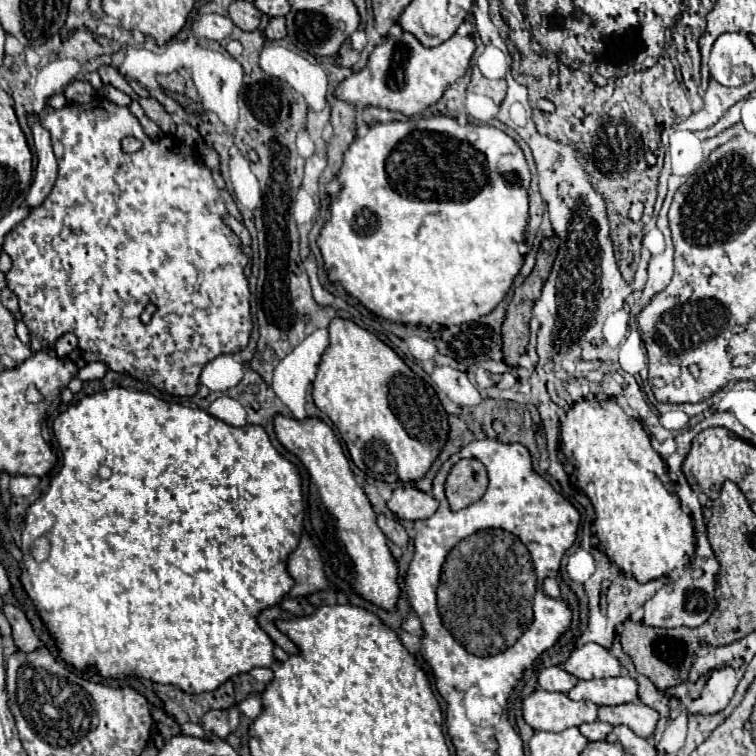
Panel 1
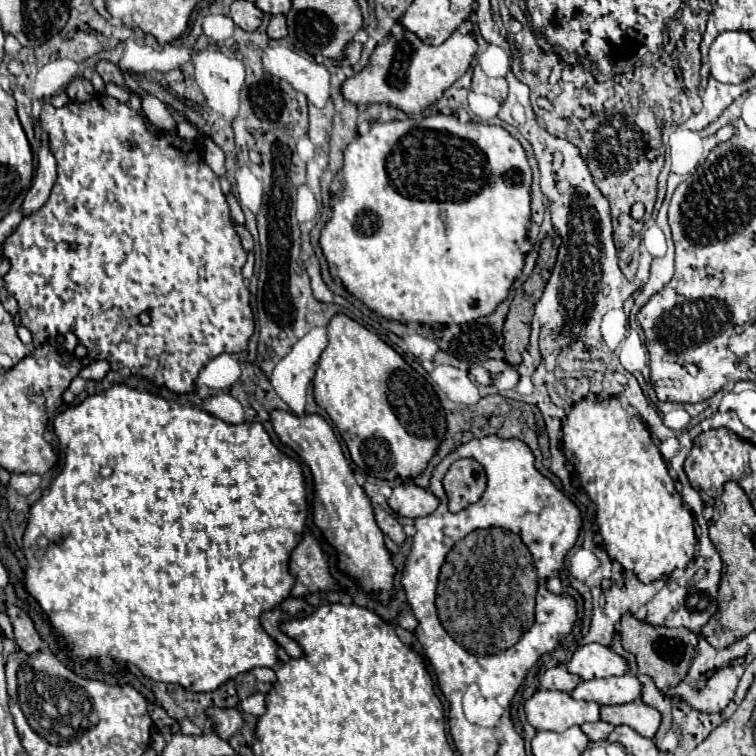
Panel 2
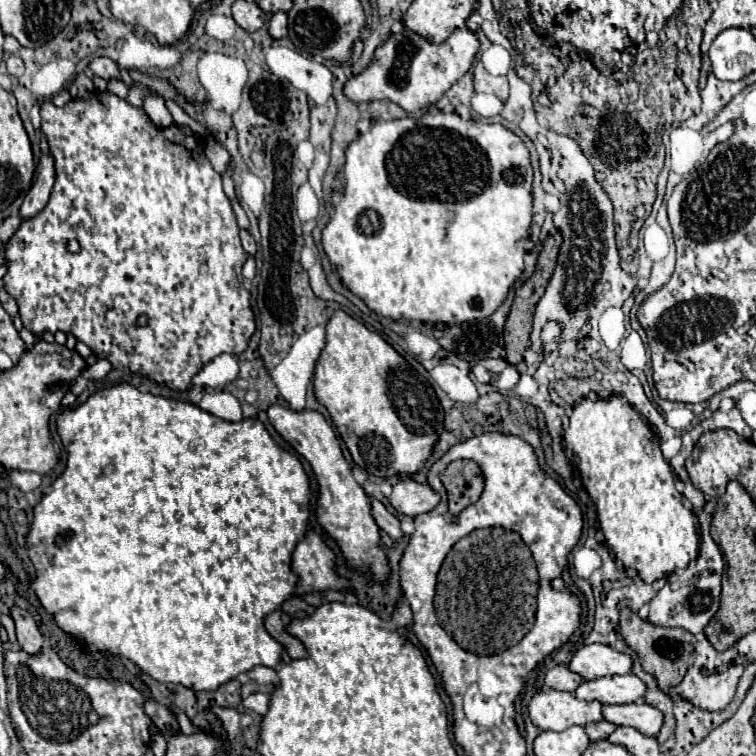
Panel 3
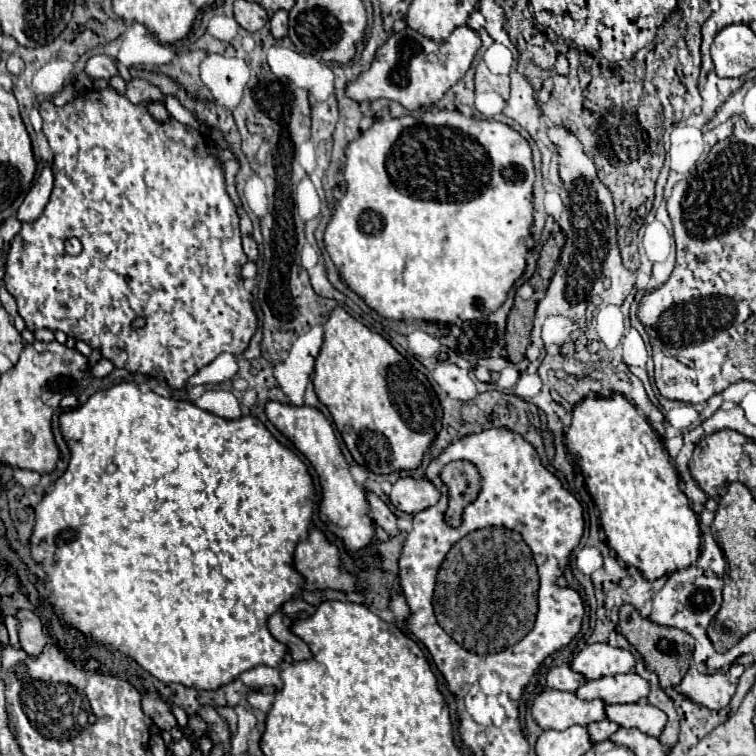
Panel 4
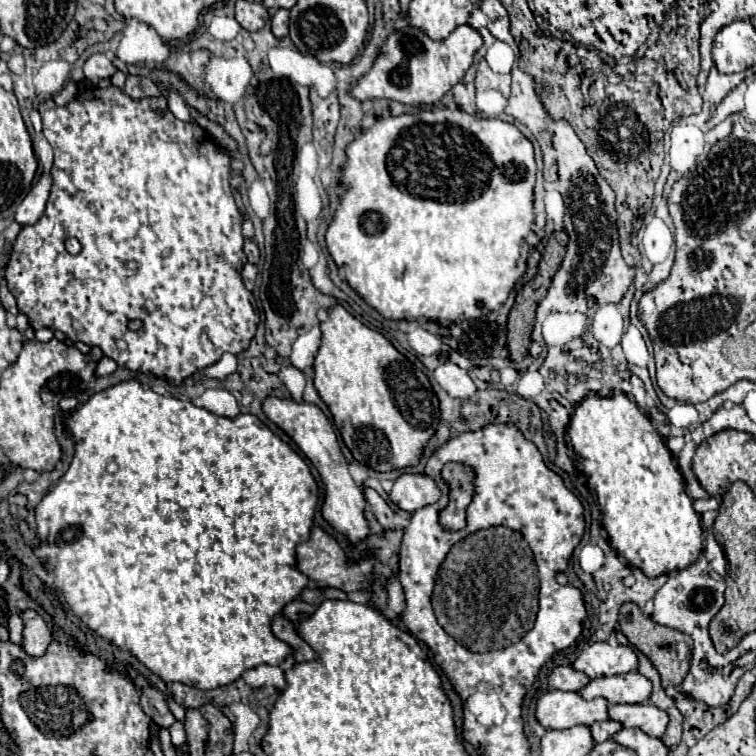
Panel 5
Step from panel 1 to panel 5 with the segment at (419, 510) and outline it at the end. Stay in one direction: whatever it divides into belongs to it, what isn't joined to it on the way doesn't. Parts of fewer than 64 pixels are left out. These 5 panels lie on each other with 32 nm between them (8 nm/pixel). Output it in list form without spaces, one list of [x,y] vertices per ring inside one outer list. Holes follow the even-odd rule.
[[[402,474],[390,492],[390,500],[406,512],[416,512],[428,504],[434,504],[438,498],[438,486],[426,474]]]

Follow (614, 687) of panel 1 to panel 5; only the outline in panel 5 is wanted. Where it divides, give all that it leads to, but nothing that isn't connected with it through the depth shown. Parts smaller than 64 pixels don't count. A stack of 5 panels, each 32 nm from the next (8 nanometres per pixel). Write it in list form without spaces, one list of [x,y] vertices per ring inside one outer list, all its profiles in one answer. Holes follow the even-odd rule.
[[[634,670],[628,674],[590,680],[578,694],[584,700],[602,696],[608,700],[608,704],[640,704],[648,700],[650,692],[652,692],[650,680]]]

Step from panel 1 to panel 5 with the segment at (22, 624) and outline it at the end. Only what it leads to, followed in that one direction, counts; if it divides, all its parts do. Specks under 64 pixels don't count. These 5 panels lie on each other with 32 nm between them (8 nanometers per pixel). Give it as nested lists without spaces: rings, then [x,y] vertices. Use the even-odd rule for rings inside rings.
[[[24,610],[20,612],[20,618],[24,622],[22,628],[22,648],[30,656],[42,656],[46,646],[52,640],[52,630],[48,628],[46,620],[38,616],[34,610]]]

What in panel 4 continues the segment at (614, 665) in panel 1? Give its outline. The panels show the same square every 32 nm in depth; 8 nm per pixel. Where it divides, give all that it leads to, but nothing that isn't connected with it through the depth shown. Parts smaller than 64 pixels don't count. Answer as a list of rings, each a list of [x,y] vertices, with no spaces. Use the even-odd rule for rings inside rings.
[[[590,644],[574,656],[570,668],[586,680],[596,680],[602,676],[632,672],[634,656],[628,650],[612,648],[610,644]]]

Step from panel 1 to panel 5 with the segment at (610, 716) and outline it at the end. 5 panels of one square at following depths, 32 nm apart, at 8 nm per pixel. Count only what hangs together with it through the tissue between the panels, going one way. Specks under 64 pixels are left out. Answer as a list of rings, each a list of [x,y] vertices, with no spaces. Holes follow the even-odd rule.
[[[650,702],[642,704],[614,704],[608,708],[610,720],[620,722],[624,728],[640,728],[648,736],[660,738],[668,724],[668,714]]]

